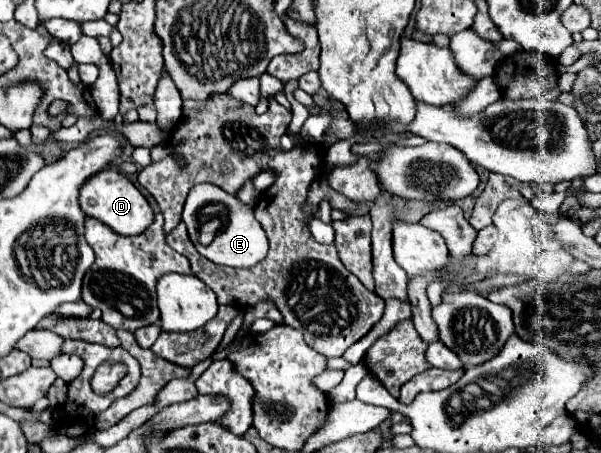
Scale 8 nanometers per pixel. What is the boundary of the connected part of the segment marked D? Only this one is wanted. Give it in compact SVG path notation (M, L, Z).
M102 170L90 176L90 180L82 184L78 198L80 198L80 208L86 216L102 220L106 226L110 226L116 234L122 236L142 234L154 220L154 212L148 200L142 196L142 192L124 174L116 170Z

